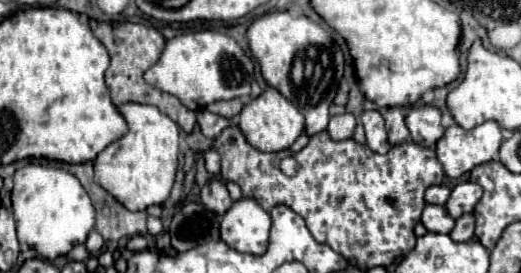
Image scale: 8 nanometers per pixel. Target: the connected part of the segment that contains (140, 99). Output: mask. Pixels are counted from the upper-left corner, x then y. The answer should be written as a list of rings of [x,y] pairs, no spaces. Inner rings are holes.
[[[115,21],[115,23],[99,23],[99,27],[93,31],[95,37],[107,47],[111,55],[111,65],[105,73],[105,83],[111,91],[113,103],[119,107],[123,103],[145,103],[145,105],[155,105],[161,113],[169,115],[185,133],[191,133],[193,127],[197,125],[197,113],[187,109],[175,95],[163,93],[161,89],[149,85],[143,79],[143,73],[157,63],[157,59],[163,53],[165,47],[165,37],[153,29],[145,27],[141,23],[131,23],[131,21]]]

